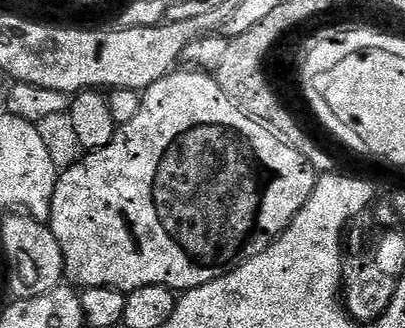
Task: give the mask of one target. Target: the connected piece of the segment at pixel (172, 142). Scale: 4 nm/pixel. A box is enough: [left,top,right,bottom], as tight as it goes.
[47,69,319,293]

